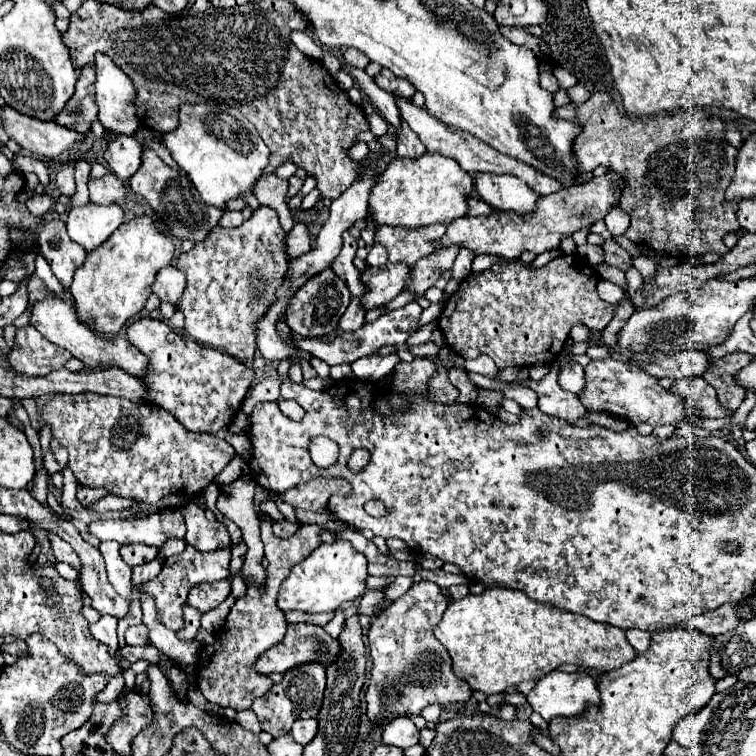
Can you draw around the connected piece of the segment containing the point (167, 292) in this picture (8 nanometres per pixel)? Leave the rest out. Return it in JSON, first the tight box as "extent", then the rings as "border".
{"extent":[152,266,186,306],"border":[[[170,266],[170,268],[160,270],[160,274],[156,276],[156,282],[152,284],[152,292],[154,292],[162,302],[168,302],[168,304],[176,306],[176,304],[182,300],[184,286],[186,286],[184,274],[182,274],[178,268]]]}

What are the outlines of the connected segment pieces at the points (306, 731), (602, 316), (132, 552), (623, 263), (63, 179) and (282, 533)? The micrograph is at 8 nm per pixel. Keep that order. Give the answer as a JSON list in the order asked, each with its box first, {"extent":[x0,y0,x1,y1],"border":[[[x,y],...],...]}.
[{"extent":[290,718,318,746],"border":[[[312,718],[312,720],[296,720],[290,734],[294,736],[294,740],[302,746],[306,746],[308,742],[312,742],[312,738],[316,736],[318,732],[318,720]]]},{"extent":[438,254,618,370],"border":[[[560,254],[542,268],[532,268],[522,262],[492,264],[488,270],[470,274],[462,280],[460,288],[446,302],[442,316],[438,318],[438,328],[444,334],[446,344],[462,358],[478,358],[480,354],[488,354],[500,370],[510,366],[528,368],[536,362],[552,364],[560,356],[574,324],[584,324],[590,330],[604,330],[614,318],[618,306],[608,304],[598,296],[598,280],[600,278],[578,254]]]},{"extent":[120,544,158,566],"border":[[[124,544],[120,548],[120,556],[124,558],[124,562],[128,566],[138,566],[142,562],[150,562],[158,556],[158,548],[156,546],[148,546],[148,544]]]},{"extent":[602,240,632,270],"border":[[[606,240],[602,244],[602,248],[604,248],[604,262],[606,264],[618,266],[622,270],[628,270],[632,266],[632,260],[630,260],[628,252],[622,246],[618,246],[614,240]]]},{"extent":[56,162,76,196],"border":[[[64,162],[60,172],[56,174],[56,188],[60,190],[60,194],[72,196],[76,186],[74,186],[74,162]]]},{"extent":[274,520,298,538],"border":[[[288,520],[274,522],[274,534],[276,534],[278,538],[290,538],[290,536],[296,534],[296,530],[298,530],[298,524],[292,524],[292,522],[288,522]]]}]

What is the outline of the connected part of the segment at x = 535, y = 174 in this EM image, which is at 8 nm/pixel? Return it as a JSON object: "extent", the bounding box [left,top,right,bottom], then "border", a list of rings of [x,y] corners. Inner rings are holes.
{"extent":[396,96,560,194],"border":[[[396,96],[396,106],[400,110],[400,118],[418,134],[418,138],[422,140],[422,144],[428,148],[430,154],[442,154],[446,158],[454,158],[460,168],[468,174],[476,174],[476,172],[496,172],[496,174],[510,174],[510,176],[516,176],[520,180],[524,180],[536,194],[552,194],[556,190],[560,190],[560,182],[544,176],[542,172],[538,172],[536,168],[516,160],[516,158],[510,158],[508,154],[500,154],[498,150],[492,150],[492,146],[488,146],[486,142],[478,140],[476,136],[464,132],[464,130],[458,130],[458,128],[450,128],[446,126],[444,122],[440,122],[438,118],[432,118],[432,114],[428,114],[428,110],[422,106],[414,106],[412,100],[404,98],[404,96]]]}

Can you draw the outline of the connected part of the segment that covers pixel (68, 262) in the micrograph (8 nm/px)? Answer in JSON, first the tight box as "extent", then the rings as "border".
{"extent":[38,220,86,290],"border":[[[52,220],[44,224],[38,234],[38,244],[40,252],[52,266],[54,276],[60,280],[64,290],[70,290],[72,274],[78,266],[82,266],[86,250],[70,240],[70,236],[66,234],[66,222],[62,220]]]}

